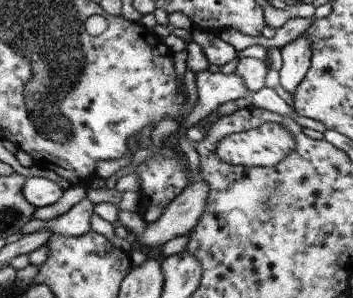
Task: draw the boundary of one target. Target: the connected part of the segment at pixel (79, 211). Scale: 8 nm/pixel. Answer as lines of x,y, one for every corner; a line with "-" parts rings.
87,193
83,199
80,199
72,205
65,213
55,218
41,220
31,219
21,226
19,233
28,234
43,226
49,228
51,234
63,234
63,236
79,236
85,232
89,232
89,217
92,214
93,204
87,199

